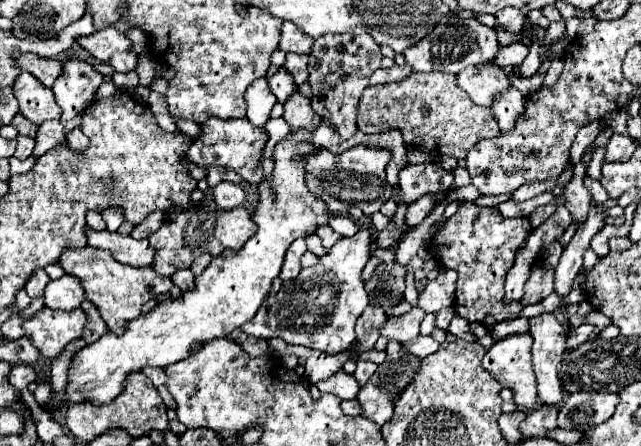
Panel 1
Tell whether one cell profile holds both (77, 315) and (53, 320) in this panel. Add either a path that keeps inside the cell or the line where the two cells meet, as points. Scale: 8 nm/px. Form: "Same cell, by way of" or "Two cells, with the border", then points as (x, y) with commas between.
Same cell, by way of (66, 322)

